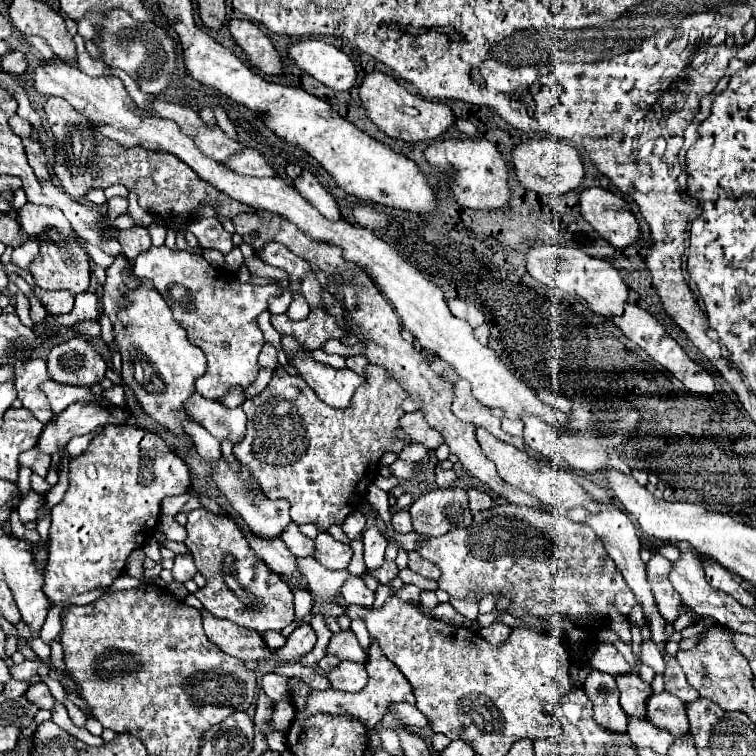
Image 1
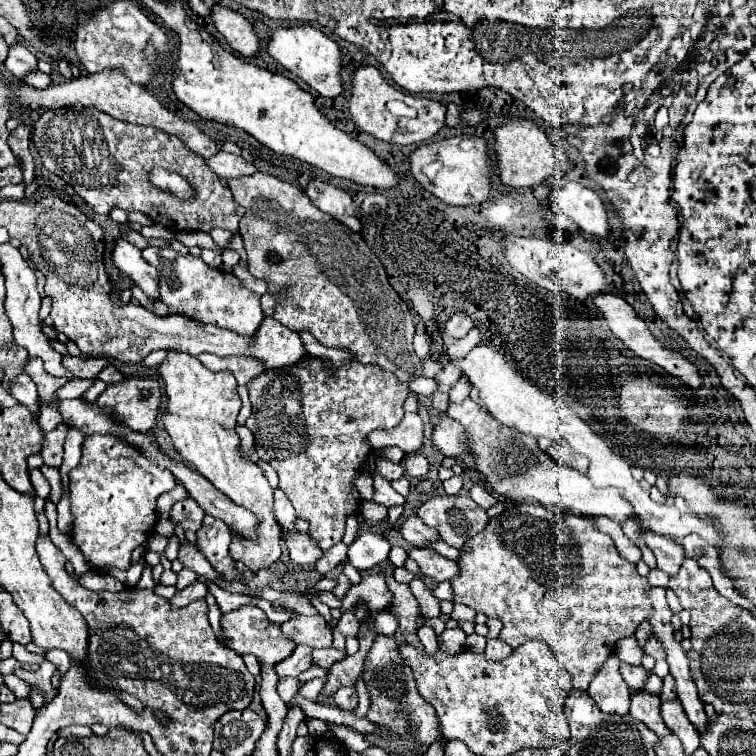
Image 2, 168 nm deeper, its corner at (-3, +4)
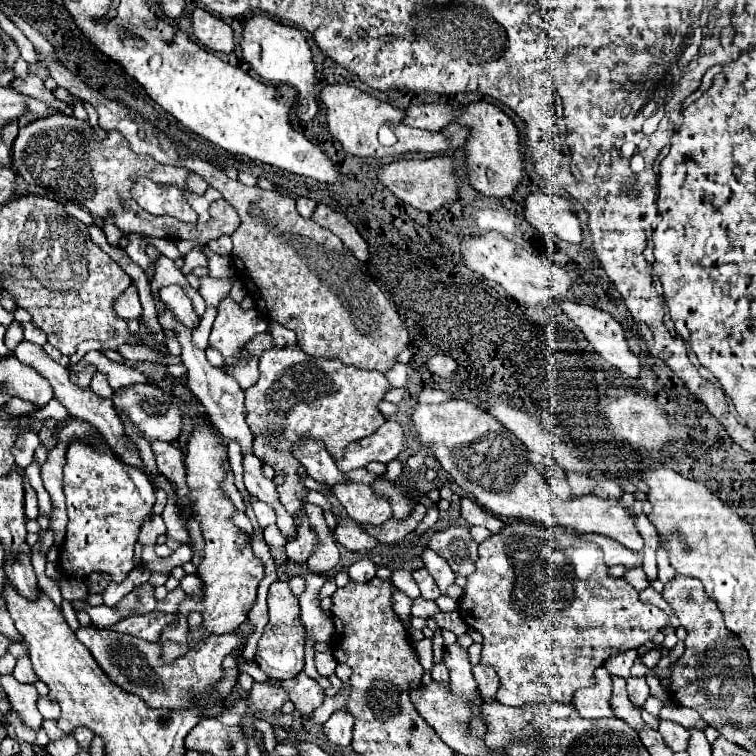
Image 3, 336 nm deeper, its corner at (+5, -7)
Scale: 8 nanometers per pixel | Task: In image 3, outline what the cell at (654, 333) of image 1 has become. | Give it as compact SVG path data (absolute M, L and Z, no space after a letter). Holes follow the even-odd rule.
M563 301L559 303L559 313L567 315L583 333L585 337L589 339L589 343L593 345L593 349L613 367L617 367L619 371L627 373L629 377L637 377L635 373L641 371L641 365L639 365L639 357L635 353L629 351L629 345L627 345L627 339L625 339L625 331L621 327L621 323L607 311L601 311L601 309L595 309L589 305L583 305L581 303L573 303L573 301Z

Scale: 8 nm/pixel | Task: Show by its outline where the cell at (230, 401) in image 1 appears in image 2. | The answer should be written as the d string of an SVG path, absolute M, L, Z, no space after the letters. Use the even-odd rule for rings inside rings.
M173 350L167 352L165 362L159 366L159 374L167 396L161 420L177 452L233 504L251 510L259 520L257 540L245 540L241 532L231 528L235 536L229 548L231 560L243 562L249 572L271 568L281 556L281 528L273 516L273 488L267 484L261 468L239 452L235 426L241 410L241 398L237 394L237 380L231 372L211 372L195 356Z

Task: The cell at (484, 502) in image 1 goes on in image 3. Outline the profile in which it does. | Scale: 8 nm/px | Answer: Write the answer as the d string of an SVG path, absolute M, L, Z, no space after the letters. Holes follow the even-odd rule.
M461 499L461 515L469 525L483 525L487 527L491 533L497 533L503 527L503 521L497 519L495 515L491 515L489 511L481 509L473 499Z

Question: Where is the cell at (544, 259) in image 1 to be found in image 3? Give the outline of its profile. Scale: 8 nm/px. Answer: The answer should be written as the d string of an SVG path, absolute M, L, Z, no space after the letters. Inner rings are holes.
M485 233L479 237L465 237L461 241L461 253L463 261L469 269L481 273L483 277L497 281L507 293L511 293L517 301L525 305L541 305L549 301L561 301L567 297L567 291L573 287L571 275L555 265L539 259L533 253L527 253L519 245L511 243L499 233Z

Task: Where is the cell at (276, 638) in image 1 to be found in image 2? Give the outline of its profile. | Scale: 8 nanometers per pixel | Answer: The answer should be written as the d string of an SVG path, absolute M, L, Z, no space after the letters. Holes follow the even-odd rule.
M295 616L293 620L281 624L283 634L291 636L297 644L307 644L311 648L329 648L333 642L331 628L323 616Z

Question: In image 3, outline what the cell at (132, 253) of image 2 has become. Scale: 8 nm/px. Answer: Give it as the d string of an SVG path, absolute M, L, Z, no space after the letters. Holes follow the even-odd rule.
M165 307L161 313L157 313L157 319L159 319L159 325L163 329L169 329L169 331L175 331L177 335L177 341L181 343L181 359L183 359L183 365L187 367L187 385L189 389L197 395L197 399L201 401L201 405L205 407L207 415L211 417L211 421L215 423L215 427L221 431L221 435L225 435L227 439L237 439L239 445L241 445L241 451L249 451L253 453L253 435L249 431L249 425L245 423L245 407L243 407L243 389L239 387L239 383L225 375L225 371L221 371L219 367L213 367L207 357L205 357L205 351L195 347L193 341L191 341L191 335L193 335L193 329L185 327L177 317L175 313Z

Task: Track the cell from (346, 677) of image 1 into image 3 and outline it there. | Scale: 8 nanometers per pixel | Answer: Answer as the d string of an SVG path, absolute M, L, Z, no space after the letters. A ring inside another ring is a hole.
M345 709L335 711L323 727L325 727L325 733L327 733L329 741L333 741L337 745L351 745L353 717Z

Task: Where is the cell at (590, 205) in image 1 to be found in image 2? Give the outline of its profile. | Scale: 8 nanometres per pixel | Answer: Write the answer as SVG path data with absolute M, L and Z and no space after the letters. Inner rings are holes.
M563 182L551 192L549 200L555 214L571 218L583 232L595 236L609 234L607 212L593 190L587 190L577 182Z

